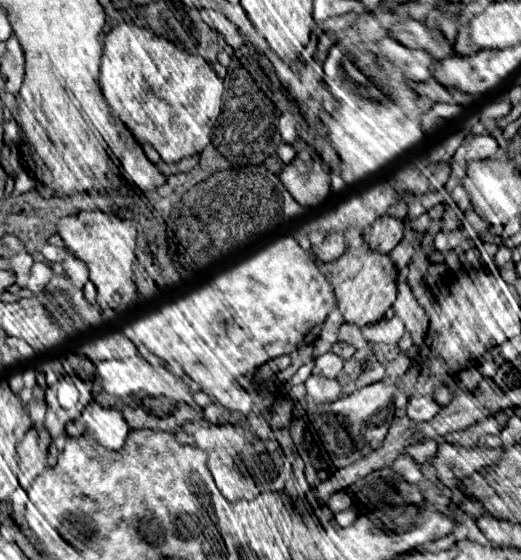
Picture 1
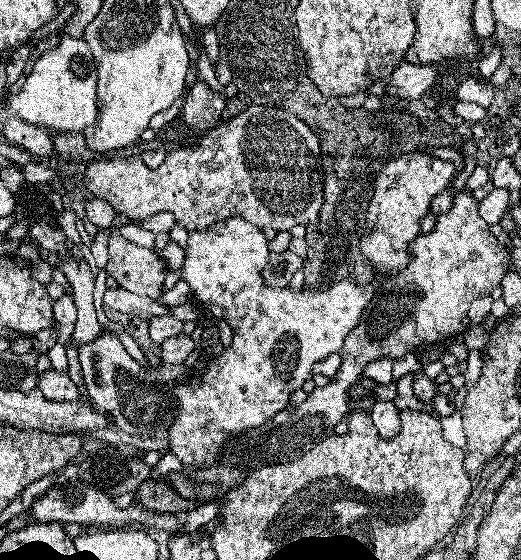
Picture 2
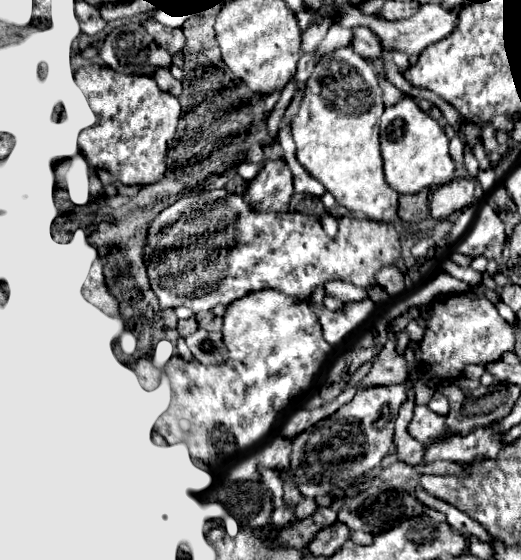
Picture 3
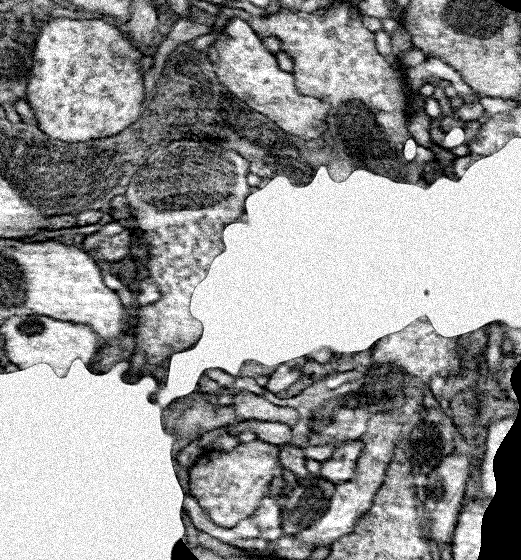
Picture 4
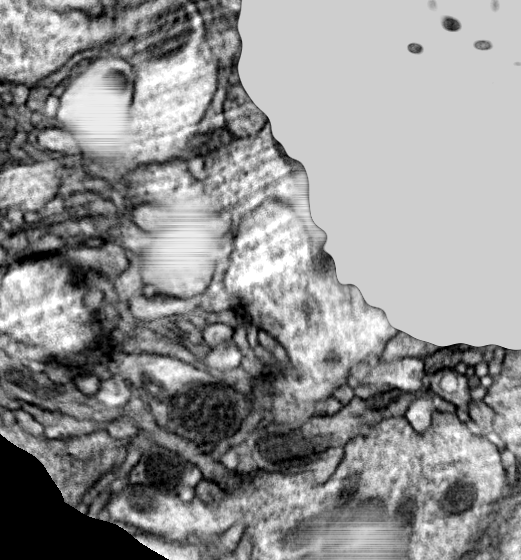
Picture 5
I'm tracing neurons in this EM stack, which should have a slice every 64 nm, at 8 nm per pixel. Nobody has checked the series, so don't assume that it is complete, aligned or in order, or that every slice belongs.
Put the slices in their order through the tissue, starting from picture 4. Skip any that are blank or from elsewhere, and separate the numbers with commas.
4, 2, 3, 5, 1

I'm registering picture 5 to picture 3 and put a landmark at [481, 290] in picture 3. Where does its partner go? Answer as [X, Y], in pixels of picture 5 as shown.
[16, 251]

